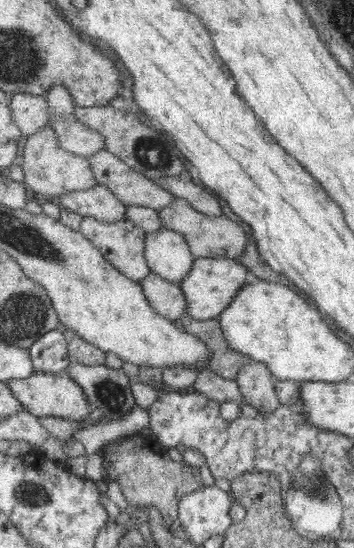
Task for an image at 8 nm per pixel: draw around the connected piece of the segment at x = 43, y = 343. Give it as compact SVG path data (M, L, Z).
M61 328L41 335L28 347L28 355L33 363L34 372L60 374L65 372L72 362Z

